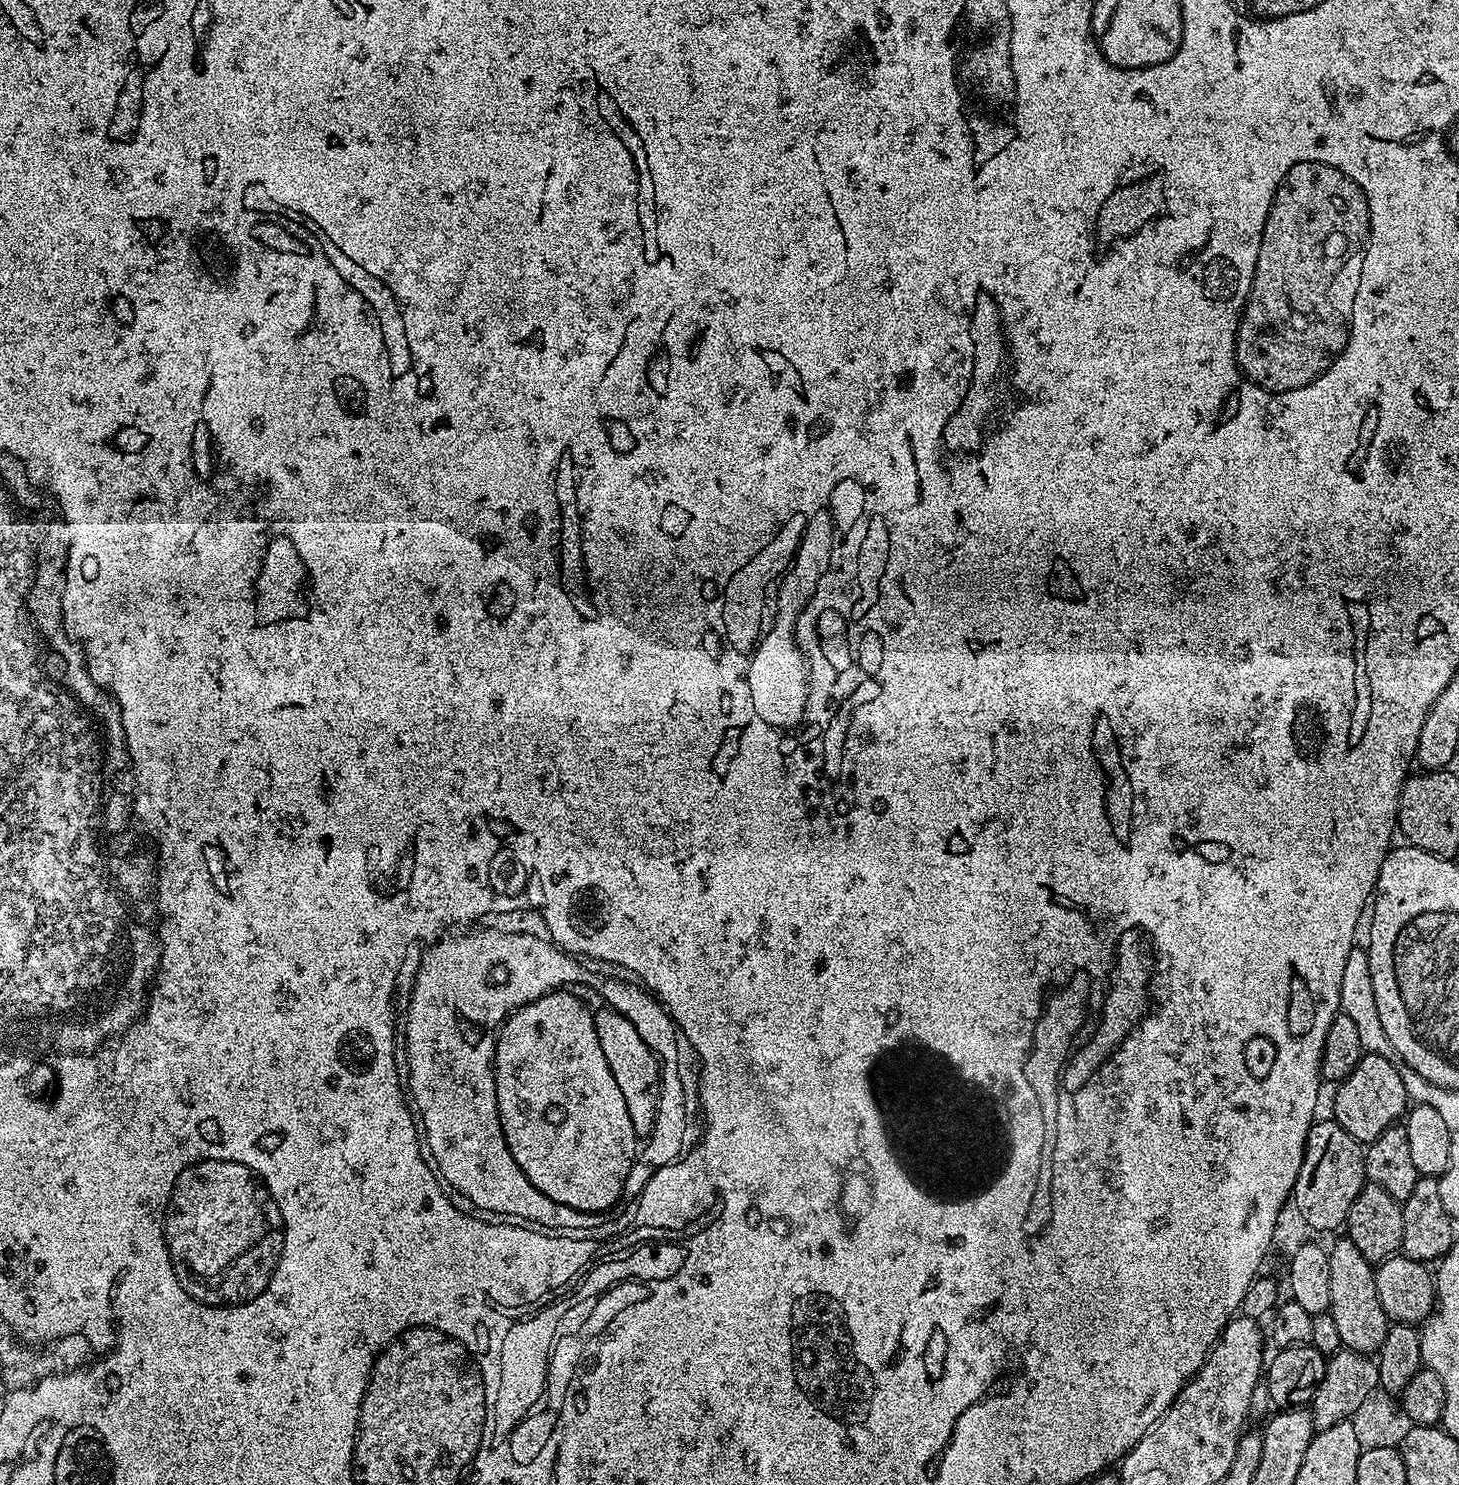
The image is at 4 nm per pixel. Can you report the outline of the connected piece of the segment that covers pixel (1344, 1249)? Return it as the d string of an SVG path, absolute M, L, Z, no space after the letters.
M1340 1238L1333 1248L1327 1249L1330 1262L1330 1309L1334 1323L1338 1325L1338 1335L1345 1349L1365 1354L1379 1352L1390 1325L1387 1314L1378 1302L1378 1286L1373 1265L1358 1251L1358 1246L1347 1238Z

